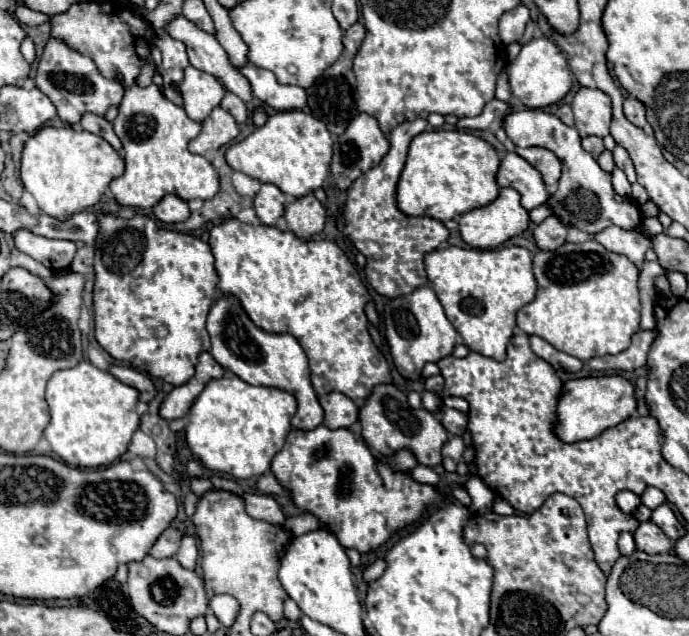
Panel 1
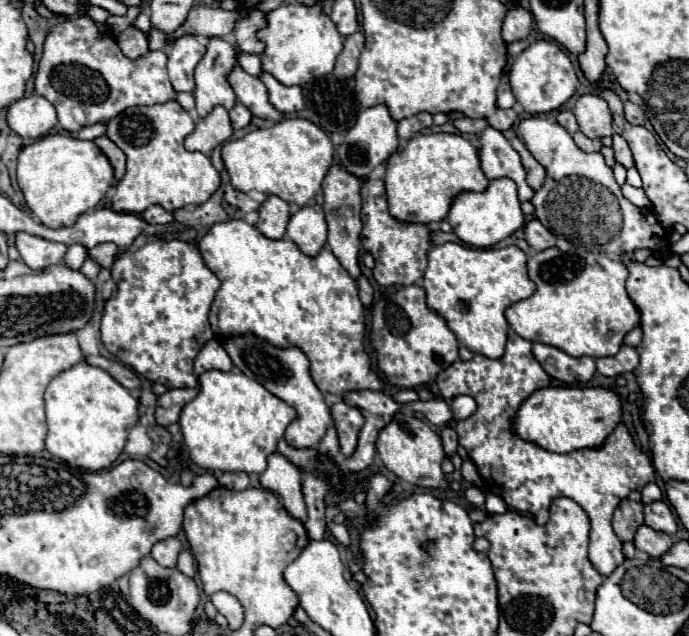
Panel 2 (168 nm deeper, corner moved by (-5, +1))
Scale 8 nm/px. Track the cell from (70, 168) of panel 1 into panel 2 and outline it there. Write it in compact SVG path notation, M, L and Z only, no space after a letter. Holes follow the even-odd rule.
M46 135L20 151L16 181L26 205L40 223L60 229L72 227L82 213L102 201L114 181L114 171L94 141L80 141L70 135Z

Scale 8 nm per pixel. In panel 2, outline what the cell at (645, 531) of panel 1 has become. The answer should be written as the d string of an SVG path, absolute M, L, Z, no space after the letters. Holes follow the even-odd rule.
M642 525L642 527L638 527L638 531L634 535L634 545L636 545L636 549L658 559L672 547L672 537L662 531L654 531L654 529Z

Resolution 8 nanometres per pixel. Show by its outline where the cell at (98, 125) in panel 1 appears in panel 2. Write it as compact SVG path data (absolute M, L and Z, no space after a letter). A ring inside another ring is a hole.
M104 135L104 137L98 137L96 141L94 141L100 149L102 149L102 153L108 157L108 161L110 161L110 165L112 165L112 169L114 169L114 177L116 177L116 181L120 181L122 177L124 177L124 169L126 169L126 157L124 157L124 153Z

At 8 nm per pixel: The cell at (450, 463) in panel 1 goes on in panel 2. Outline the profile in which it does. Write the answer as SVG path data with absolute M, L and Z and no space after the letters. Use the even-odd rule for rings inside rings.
M444 427L440 431L440 437L442 437L442 445L444 445L446 455L456 453L456 447L458 447L458 435L456 435L456 431L452 427Z

